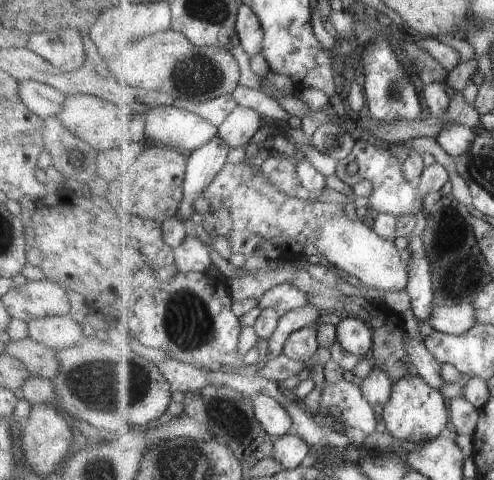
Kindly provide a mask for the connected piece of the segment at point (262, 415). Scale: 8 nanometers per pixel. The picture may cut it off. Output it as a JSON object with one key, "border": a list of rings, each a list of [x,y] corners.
{"border":[[[259,394],[253,399],[254,408],[258,420],[266,427],[266,430],[276,438],[287,435],[294,424],[292,415],[272,396]]]}

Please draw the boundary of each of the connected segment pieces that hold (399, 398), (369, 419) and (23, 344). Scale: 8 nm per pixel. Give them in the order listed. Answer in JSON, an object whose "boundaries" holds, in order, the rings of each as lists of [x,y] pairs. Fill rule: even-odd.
{"boundaries":[[[[414,371],[395,380],[391,399],[383,410],[383,419],[389,434],[416,445],[442,437],[452,429],[451,411],[442,391]]],[[[345,379],[336,383],[325,383],[319,413],[322,416],[334,416],[342,423],[358,428],[367,435],[376,432],[378,428],[378,414],[366,398],[362,387]]],[[[26,335],[22,340],[9,341],[4,350],[4,354],[22,362],[32,376],[51,380],[58,370],[56,351]]]]}

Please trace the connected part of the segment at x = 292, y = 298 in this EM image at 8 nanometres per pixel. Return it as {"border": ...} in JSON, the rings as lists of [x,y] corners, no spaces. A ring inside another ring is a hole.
{"border":[[[290,283],[271,288],[258,302],[262,310],[269,308],[278,309],[283,315],[295,308],[305,307],[310,304],[308,294],[299,290]]]}

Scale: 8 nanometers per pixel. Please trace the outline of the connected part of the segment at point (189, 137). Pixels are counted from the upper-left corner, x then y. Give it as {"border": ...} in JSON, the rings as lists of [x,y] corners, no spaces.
{"border":[[[173,101],[146,114],[148,143],[175,147],[194,154],[219,134],[220,127]]]}

